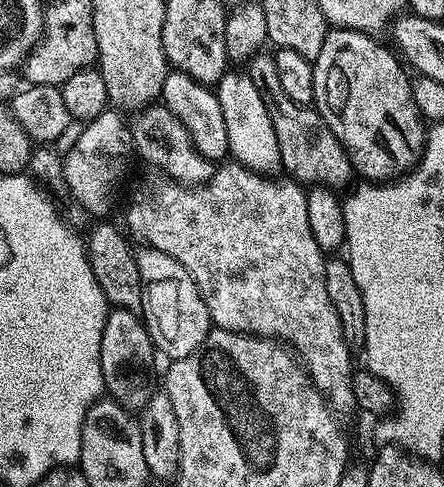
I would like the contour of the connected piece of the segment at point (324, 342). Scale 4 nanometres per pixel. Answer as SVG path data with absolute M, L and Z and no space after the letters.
M227 160L216 169L215 175L207 182L198 184L184 184L176 182L174 178L168 178L162 172L152 173L152 178L147 178L144 182L139 182L135 186L135 191L131 194L131 203L127 206L127 226L132 239L140 238L144 247L165 252L173 256L193 276L197 288L207 305L207 311L212 323L218 329L232 330L238 334L254 334L264 338L274 338L284 344L294 348L298 357L307 368L307 373L311 375L315 386L327 399L328 403L336 411L356 409L355 397L353 396L353 384L351 376L353 365L351 366L352 347L348 346L345 336L341 332L341 320L337 316L337 308L333 308L333 300L329 300L329 292L325 289L325 251L319 247L317 240L313 240L313 232L309 228L309 208L307 207L307 190L300 183L290 177L275 178L279 176L268 176L259 174L256 170L251 170L242 163Z

